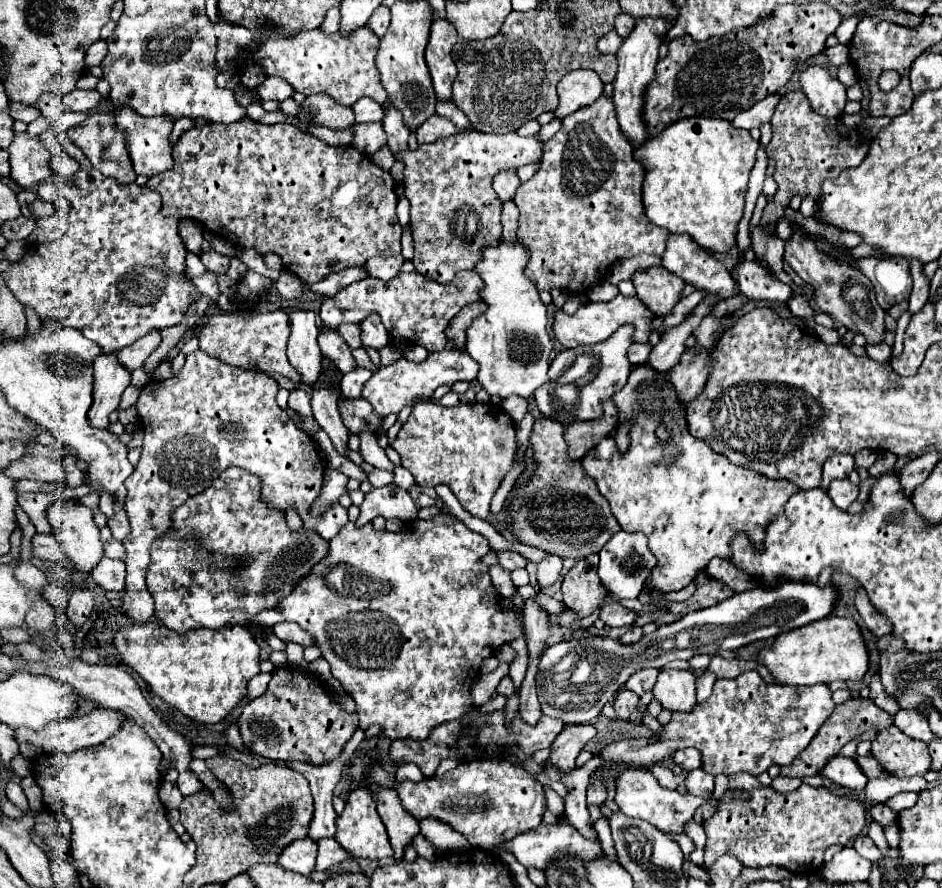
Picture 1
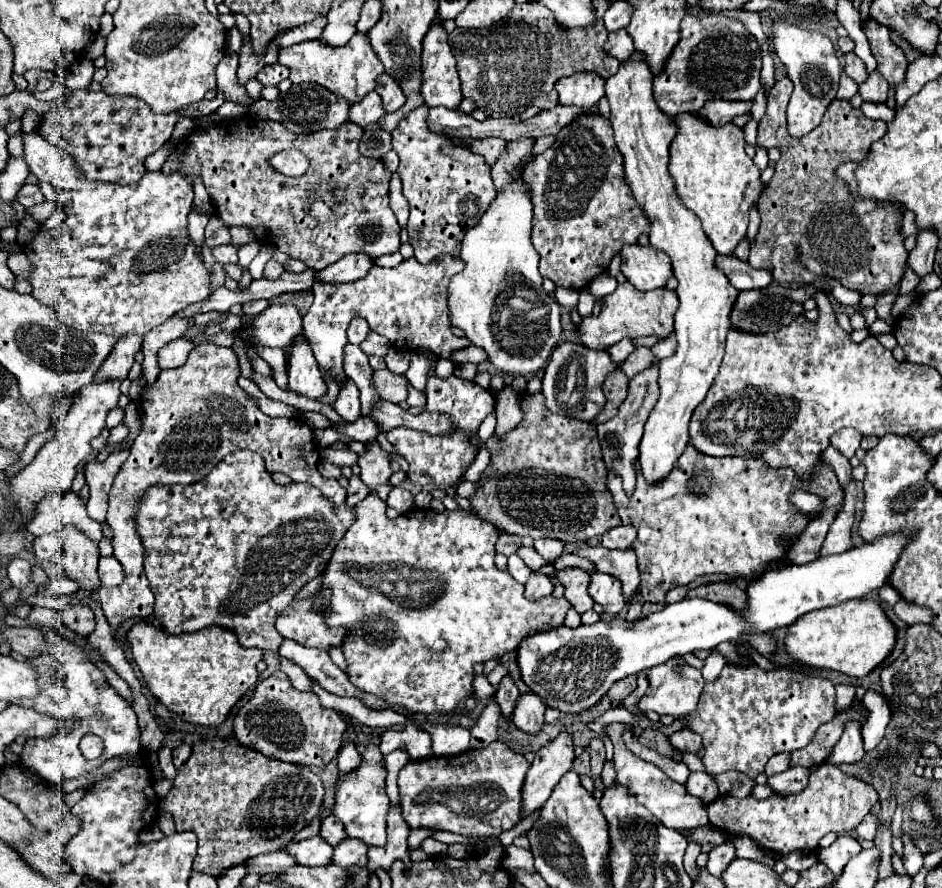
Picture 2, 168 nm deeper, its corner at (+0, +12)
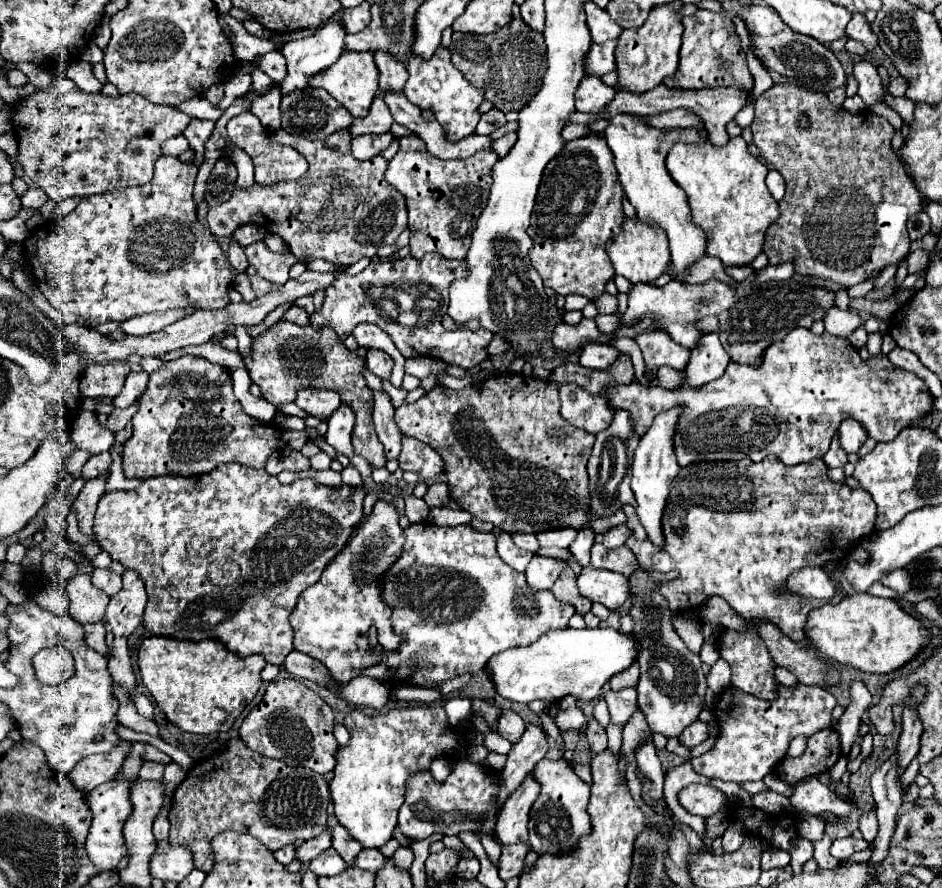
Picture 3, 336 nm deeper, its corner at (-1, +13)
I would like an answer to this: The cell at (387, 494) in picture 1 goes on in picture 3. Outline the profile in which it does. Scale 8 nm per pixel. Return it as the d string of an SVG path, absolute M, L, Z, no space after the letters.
M278 322L272 328L268 328L262 336L254 338L252 356L244 358L244 362L252 382L256 382L262 388L262 396L274 406L294 402L296 390L302 386L328 388L338 392L342 402L350 404L350 408L356 412L356 426L352 432L354 454L366 458L372 468L384 468L388 460L382 442L374 432L370 412L370 388L362 376L364 356L366 348L350 352L344 344L338 344L338 340L334 340L334 332L314 332L314 328L310 326Z

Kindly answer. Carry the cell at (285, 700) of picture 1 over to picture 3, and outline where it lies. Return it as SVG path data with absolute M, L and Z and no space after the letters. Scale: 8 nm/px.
M276 678L268 684L262 702L244 718L238 734L248 748L266 758L300 764L318 774L328 774L336 766L338 750L338 742L332 732L334 724L332 708L314 690L296 678Z

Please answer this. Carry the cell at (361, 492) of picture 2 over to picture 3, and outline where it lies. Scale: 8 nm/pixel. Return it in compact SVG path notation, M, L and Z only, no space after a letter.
M352 466L342 470L342 482L344 482L346 486L352 486L352 488L362 488L362 486L364 486L364 480L362 480L360 472L358 472L356 468L352 468Z

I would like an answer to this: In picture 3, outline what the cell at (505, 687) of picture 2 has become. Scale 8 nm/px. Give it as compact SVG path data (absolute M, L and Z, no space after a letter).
M502 710L502 718L498 720L498 734L514 744L522 736L522 732L524 732L524 720L512 710Z

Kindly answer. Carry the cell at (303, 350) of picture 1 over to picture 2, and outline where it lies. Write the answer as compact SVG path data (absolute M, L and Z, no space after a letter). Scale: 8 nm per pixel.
M303 335L295 337L295 345L289 359L287 387L293 393L299 393L307 399L319 399L327 393L325 379L321 377L321 371L309 347L309 341Z

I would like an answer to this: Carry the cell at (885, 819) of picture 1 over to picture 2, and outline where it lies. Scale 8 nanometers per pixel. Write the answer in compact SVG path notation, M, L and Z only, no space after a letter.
M825 763L811 773L809 787L797 795L783 797L773 793L773 797L763 801L757 801L751 795L745 799L723 795L707 807L707 813L709 823L723 833L749 835L763 849L787 855L793 851L815 851L819 839L831 831L837 835L849 835L878 801L878 795L869 783L845 775L839 767Z

